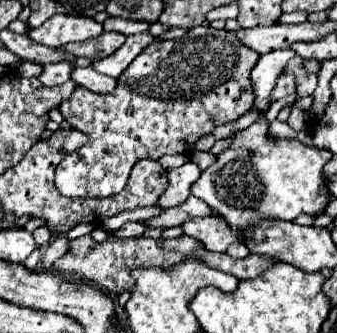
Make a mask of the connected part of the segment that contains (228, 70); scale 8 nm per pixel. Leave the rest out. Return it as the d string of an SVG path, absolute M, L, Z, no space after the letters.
M200 25L190 29L182 39L164 39L146 47L120 75L118 87L112 95L92 93L86 87L76 87L70 99L60 105L60 111L74 129L92 137L90 145L80 147L60 161L56 167L56 187L66 197L112 197L126 187L130 169L136 161L148 157L158 159L166 153L190 153L192 143L202 135L212 133L224 123L232 123L242 117L254 101L250 71L258 63L260 55L246 47L234 31L214 29Z

